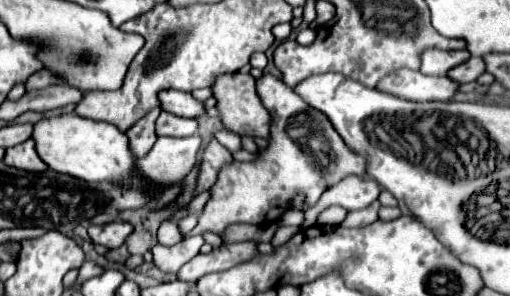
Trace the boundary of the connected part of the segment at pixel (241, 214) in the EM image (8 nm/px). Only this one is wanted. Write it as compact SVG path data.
M263 73L257 79L257 95L271 113L271 135L267 147L257 153L255 161L231 161L217 173L211 197L203 207L195 235L203 231L221 233L233 223L273 223L291 207L291 201L303 193L303 203L315 207L321 193L337 185L347 175L365 175L365 155L351 151L331 121L317 109L301 101L281 79Z

